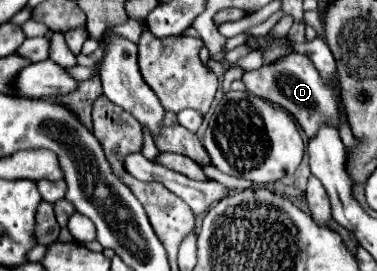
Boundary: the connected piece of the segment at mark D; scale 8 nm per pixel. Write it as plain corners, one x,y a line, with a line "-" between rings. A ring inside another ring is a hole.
292,52
292,54
284,56
284,60
278,60
276,64
264,64
258,70
244,72
242,82
246,84
250,94
286,108
298,120
298,124
302,126
302,130
306,132
308,138
314,136
316,130
324,122
338,126
338,104
336,104
334,92
324,86
318,70
314,70
314,64
308,60
308,56

